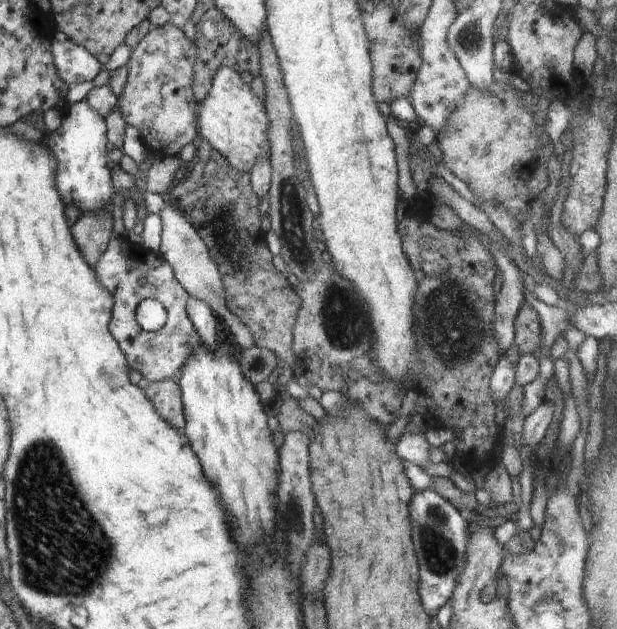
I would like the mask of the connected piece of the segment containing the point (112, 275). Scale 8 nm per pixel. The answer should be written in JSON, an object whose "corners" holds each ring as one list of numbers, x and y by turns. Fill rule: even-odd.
{"corners":[[126,233,116,238,112,237,110,238,106,251,96,264,94,269,95,276,97,277,98,283,107,292,110,292,110,295,113,297,112,317,108,322,108,329,112,337,118,342,122,353,126,356,129,369,132,368,140,371,143,377,150,382,167,379,172,380,174,376,180,373,181,368,195,348,201,345,201,339,187,314,187,301,190,295,175,278,172,266,159,255,160,261,158,261,158,265,160,267,152,267,144,260,145,253,145,249,141,245,132,243],[146,298,159,301,167,313,166,323,155,332,144,331,136,319,138,304]]}

